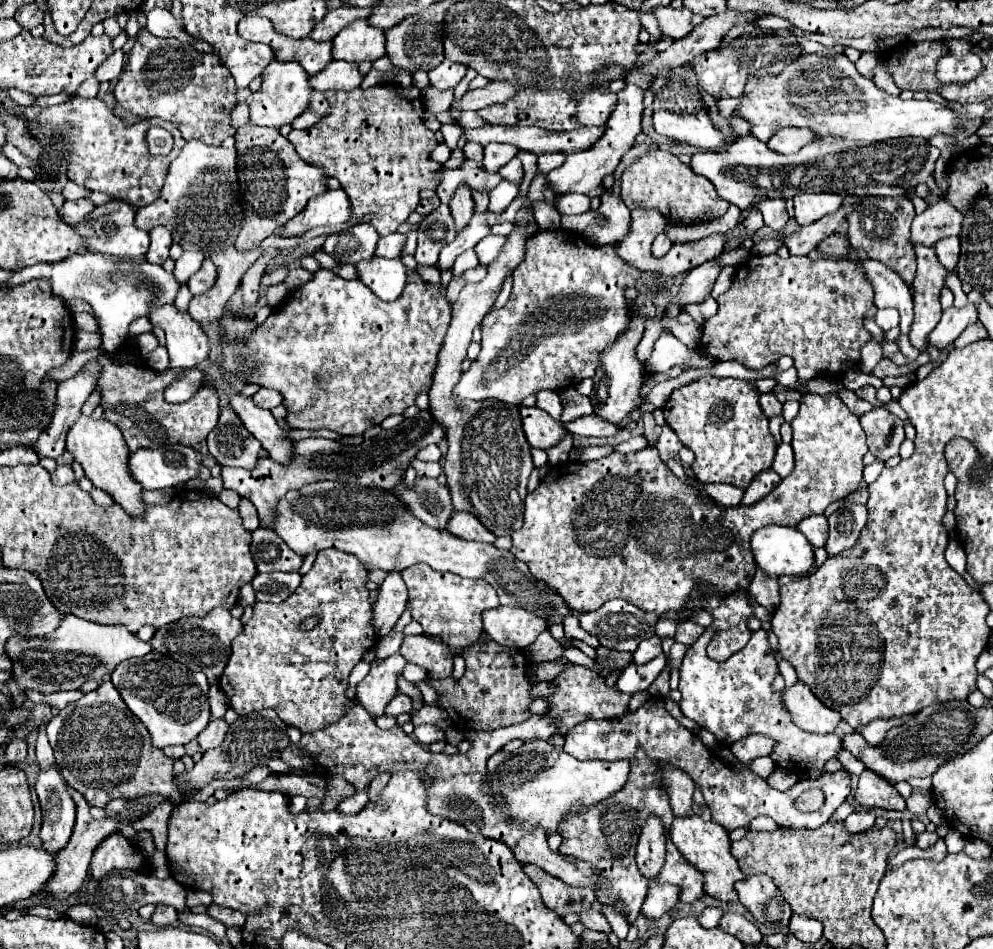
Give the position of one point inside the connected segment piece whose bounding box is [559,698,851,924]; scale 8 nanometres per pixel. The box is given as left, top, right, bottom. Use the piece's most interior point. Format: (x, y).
(606, 836)

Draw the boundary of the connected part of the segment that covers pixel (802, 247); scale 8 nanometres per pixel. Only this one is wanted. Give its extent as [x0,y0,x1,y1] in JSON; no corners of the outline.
[783,206,847,256]

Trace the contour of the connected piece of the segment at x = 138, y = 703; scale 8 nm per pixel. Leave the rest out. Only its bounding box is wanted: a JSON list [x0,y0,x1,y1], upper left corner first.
[111,652,209,750]

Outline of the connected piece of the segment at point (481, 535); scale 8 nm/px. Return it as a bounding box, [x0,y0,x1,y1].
[447,510,495,542]

